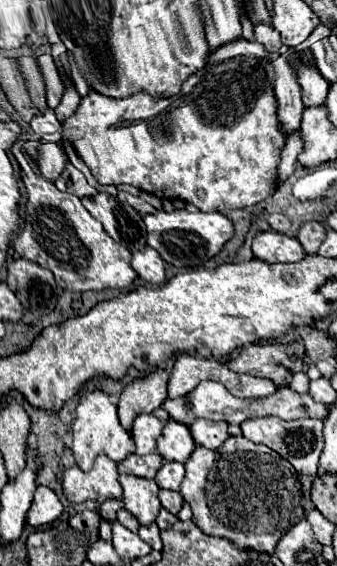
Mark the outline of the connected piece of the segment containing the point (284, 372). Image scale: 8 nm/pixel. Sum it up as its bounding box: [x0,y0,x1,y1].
[227,341,305,387]

